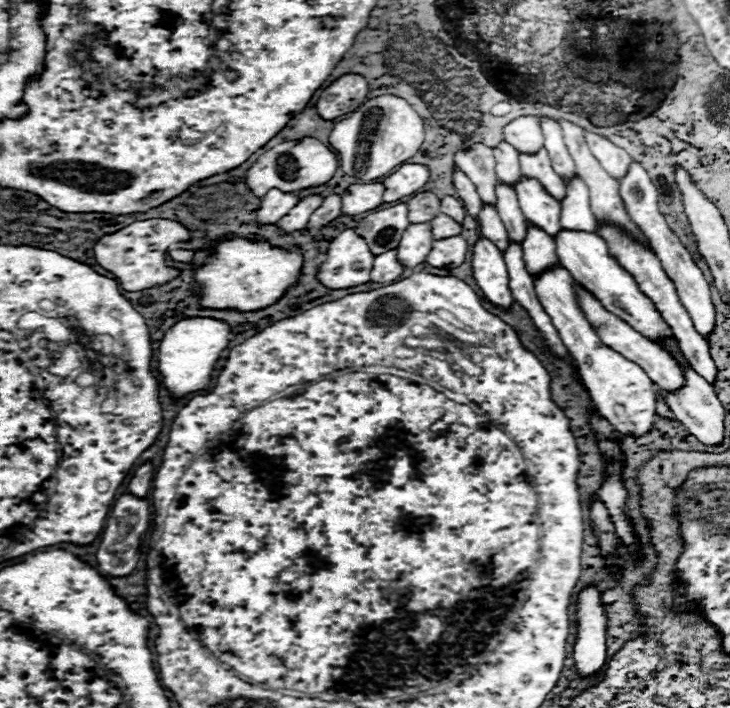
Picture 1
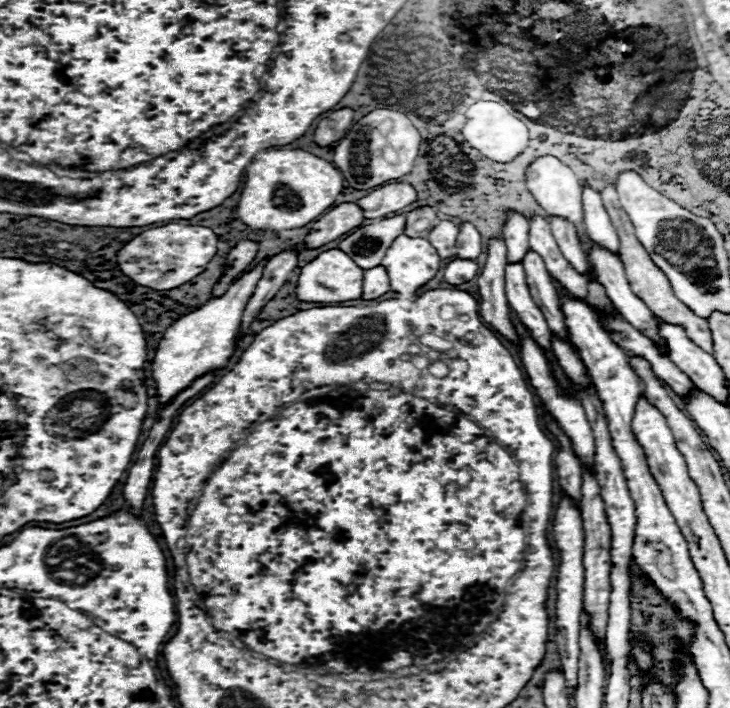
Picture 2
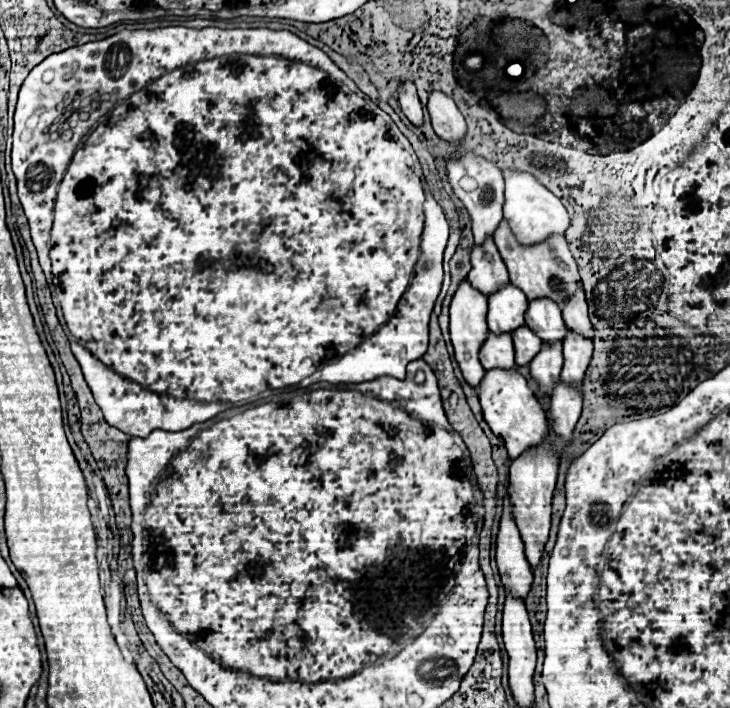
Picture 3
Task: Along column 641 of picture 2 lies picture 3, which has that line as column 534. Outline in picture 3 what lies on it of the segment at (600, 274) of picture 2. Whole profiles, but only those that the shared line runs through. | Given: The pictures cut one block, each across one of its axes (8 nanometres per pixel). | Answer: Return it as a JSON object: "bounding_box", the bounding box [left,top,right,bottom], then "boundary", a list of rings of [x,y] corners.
{"bounding_box":[526,298,566,342],"boundary":[[[536,298],[528,302],[526,310],[526,326],[534,330],[542,342],[556,342],[566,336],[566,326],[562,320],[560,306],[550,298]]]}

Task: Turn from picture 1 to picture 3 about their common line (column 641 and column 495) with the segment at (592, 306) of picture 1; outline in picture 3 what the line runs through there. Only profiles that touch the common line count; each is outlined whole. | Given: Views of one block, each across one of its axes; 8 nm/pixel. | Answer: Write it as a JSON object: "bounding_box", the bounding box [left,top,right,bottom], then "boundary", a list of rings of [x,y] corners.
{"bounding_box":[480,332,514,370],"boundary":[[[488,332],[486,340],[480,346],[480,362],[486,370],[492,366],[504,366],[504,368],[514,368],[514,346],[510,334],[494,334]]]}

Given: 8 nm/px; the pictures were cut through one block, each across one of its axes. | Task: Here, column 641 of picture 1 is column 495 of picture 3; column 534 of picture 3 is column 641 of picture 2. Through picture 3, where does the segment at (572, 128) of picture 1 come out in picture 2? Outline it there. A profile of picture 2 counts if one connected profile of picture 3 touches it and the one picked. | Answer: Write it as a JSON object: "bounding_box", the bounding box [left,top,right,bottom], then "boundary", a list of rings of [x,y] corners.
{"bounding_box":[600,186,714,352],"boundary":[[[608,186],[606,190],[600,192],[602,194],[602,202],[606,206],[606,212],[610,214],[610,220],[614,222],[614,228],[618,230],[618,238],[622,242],[622,250],[620,250],[620,260],[624,264],[624,270],[626,270],[626,276],[628,276],[628,282],[630,282],[630,288],[634,290],[634,294],[638,294],[638,298],[642,298],[646,302],[646,306],[650,306],[650,310],[662,320],[662,322],[668,322],[668,324],[674,324],[674,326],[682,326],[684,332],[688,334],[688,338],[696,344],[696,346],[702,346],[702,350],[706,352],[714,352],[714,342],[712,342],[712,332],[710,332],[710,326],[706,320],[698,318],[686,304],[678,302],[678,298],[674,296],[672,292],[672,286],[666,278],[666,274],[662,274],[662,270],[658,270],[658,266],[654,266],[654,262],[650,260],[648,252],[644,250],[644,246],[638,242],[636,234],[634,234],[634,228],[632,228],[632,222],[628,218],[628,214],[622,210],[620,206],[620,200],[618,200],[618,194],[612,186]]]}

